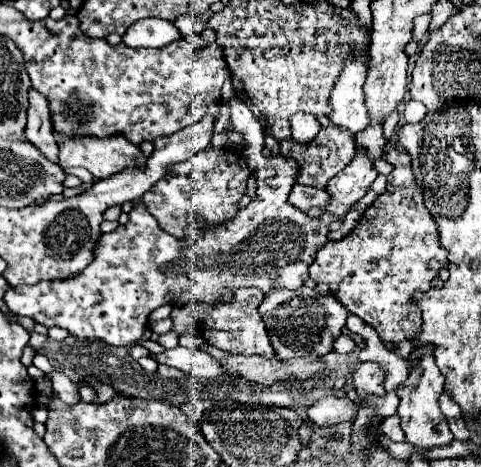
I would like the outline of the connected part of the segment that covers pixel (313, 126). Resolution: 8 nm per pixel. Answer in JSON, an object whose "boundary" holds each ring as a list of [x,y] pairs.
{"boundary":[[[298,113],[294,119],[290,117],[290,127],[292,127],[294,141],[298,141],[300,145],[308,145],[310,141],[314,141],[318,131],[322,129],[322,125],[316,121],[316,117],[308,115],[308,113]]]}

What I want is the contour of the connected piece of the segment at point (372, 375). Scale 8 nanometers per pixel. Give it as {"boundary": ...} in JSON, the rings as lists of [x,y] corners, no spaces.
{"boundary":[[[364,361],[356,367],[352,373],[354,387],[358,391],[358,397],[364,399],[366,395],[384,395],[384,369],[376,361]]]}

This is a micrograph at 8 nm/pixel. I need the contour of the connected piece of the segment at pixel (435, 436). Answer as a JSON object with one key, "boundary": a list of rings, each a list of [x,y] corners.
{"boundary":[[[424,355],[410,365],[410,373],[404,383],[398,385],[396,395],[400,397],[398,415],[402,419],[402,429],[406,433],[406,441],[412,443],[416,449],[430,449],[430,447],[442,447],[452,443],[454,435],[448,429],[448,421],[444,413],[438,407],[438,397],[444,387],[444,377],[438,373],[438,367],[434,365],[432,355]]]}

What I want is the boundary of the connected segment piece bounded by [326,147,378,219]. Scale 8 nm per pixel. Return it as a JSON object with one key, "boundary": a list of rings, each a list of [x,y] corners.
{"boundary":[[[356,147],[356,155],[350,161],[350,165],[346,165],[342,173],[332,177],[328,185],[328,191],[334,195],[334,199],[326,209],[344,219],[344,215],[350,211],[350,205],[354,205],[358,199],[364,197],[366,189],[372,185],[376,177],[378,171],[368,151],[364,147]]]}

